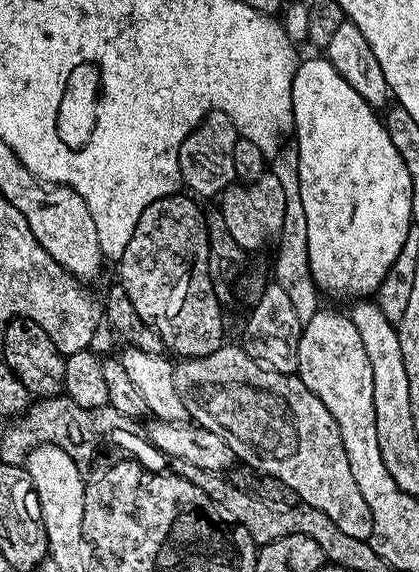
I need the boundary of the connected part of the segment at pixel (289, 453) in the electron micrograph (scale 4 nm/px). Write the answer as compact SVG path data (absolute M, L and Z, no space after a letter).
M226 343L223 344L222 348L212 351L212 355L187 357L179 360L174 365L174 382L186 403L187 414L203 429L220 435L220 439L224 439L224 443L228 443L228 447L232 447L234 456L239 462L243 461L244 464L251 465L252 468L250 469L259 474L282 479L295 492L296 498L301 504L311 505L320 511L324 511L324 515L328 515L328 519L332 519L332 523L336 523L336 527L340 527L340 531L344 531L344 535L352 535L361 541L369 541L372 535L372 511L368 511L368 503L364 501L364 495L360 495L360 487L356 487L356 479L352 479L352 467L348 463L348 455L344 451L344 443L340 439L340 427L336 423L336 419L332 419L328 407L324 407L324 403L320 403L320 399L316 399L316 395L312 395L312 391L308 391L308 387L304 387L304 383L297 375L294 373L278 373L275 369L268 369L264 365L259 365L246 354L245 348L238 346L237 349L236 346Z

